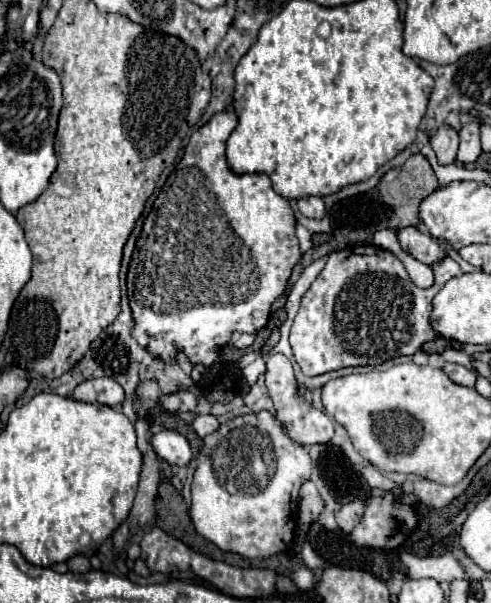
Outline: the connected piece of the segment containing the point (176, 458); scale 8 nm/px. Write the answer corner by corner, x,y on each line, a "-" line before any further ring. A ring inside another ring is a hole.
162,431
152,437
152,445
160,459
168,461
170,465
186,467
192,461
192,449
184,435
176,431

